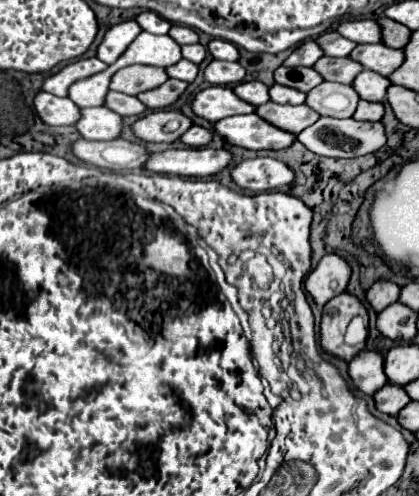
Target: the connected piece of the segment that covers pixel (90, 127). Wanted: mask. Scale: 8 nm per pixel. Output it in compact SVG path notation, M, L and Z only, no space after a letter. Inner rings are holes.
M90 107L82 109L82 119L76 123L76 129L84 139L90 141L112 141L122 135L122 117L108 107Z

